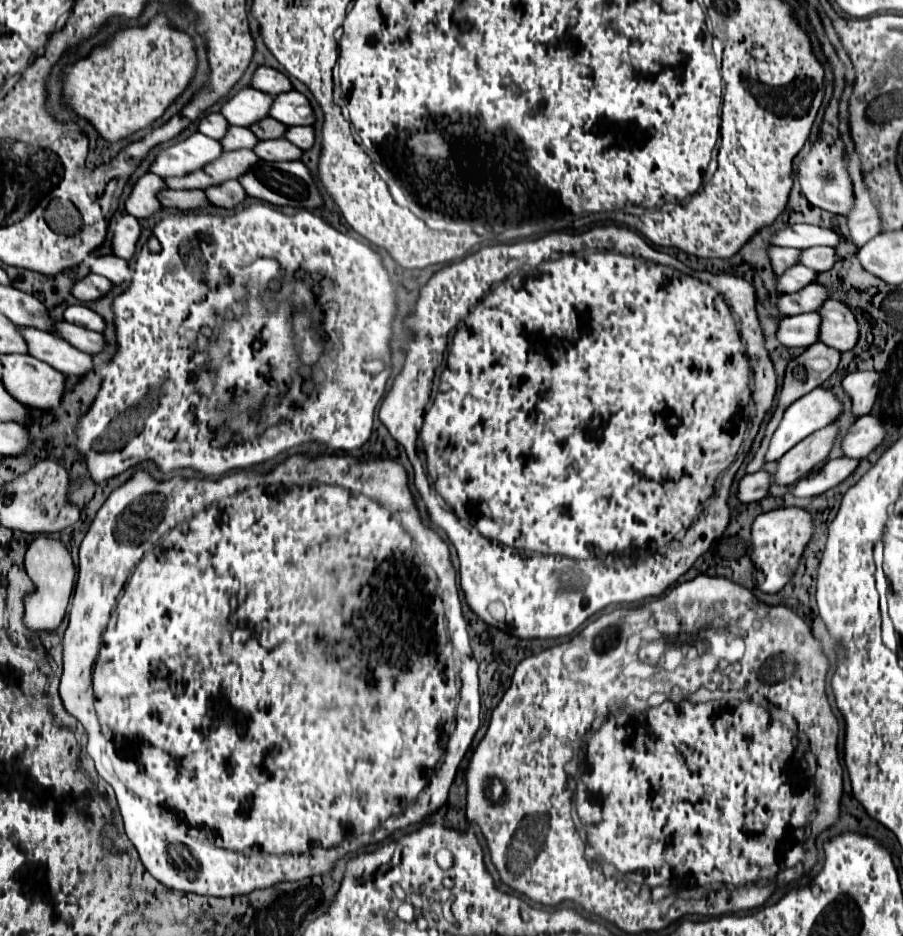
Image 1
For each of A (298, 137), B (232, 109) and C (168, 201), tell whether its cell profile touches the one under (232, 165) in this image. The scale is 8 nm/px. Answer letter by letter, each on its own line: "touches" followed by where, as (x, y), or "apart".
A: apart
B: apart
C: touches (186, 189)

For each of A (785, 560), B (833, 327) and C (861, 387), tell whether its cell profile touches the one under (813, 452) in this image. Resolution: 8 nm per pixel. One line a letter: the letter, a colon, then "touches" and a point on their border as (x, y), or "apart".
A: apart
B: apart
C: apart

